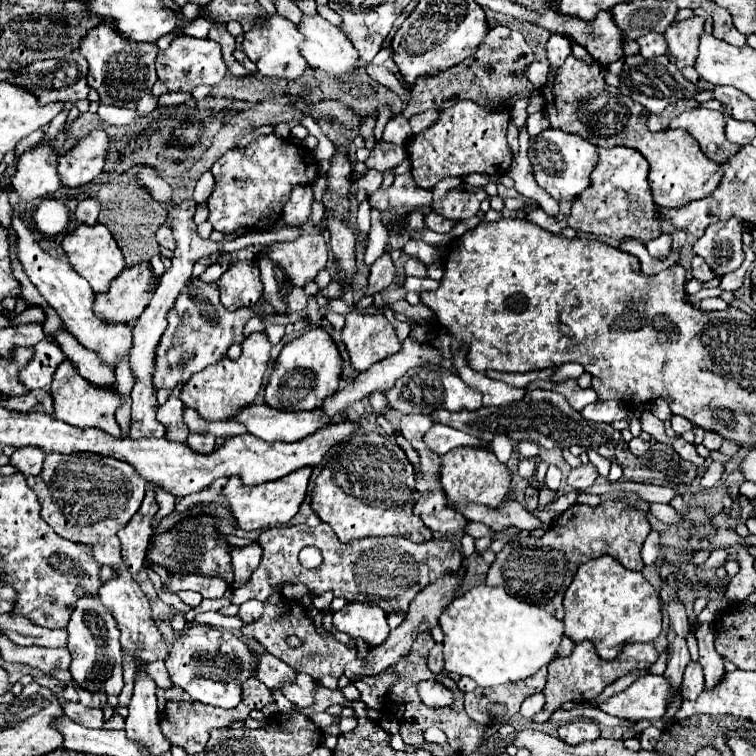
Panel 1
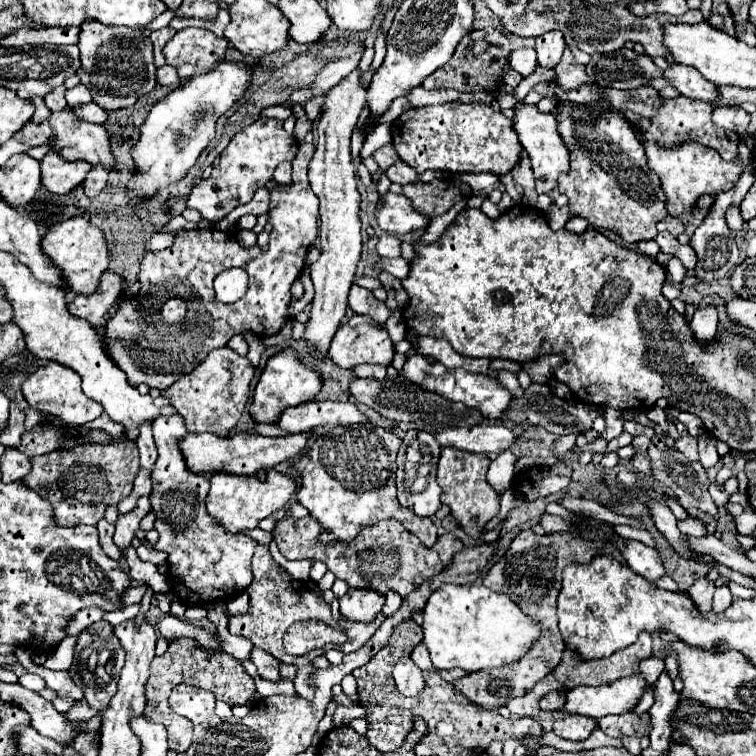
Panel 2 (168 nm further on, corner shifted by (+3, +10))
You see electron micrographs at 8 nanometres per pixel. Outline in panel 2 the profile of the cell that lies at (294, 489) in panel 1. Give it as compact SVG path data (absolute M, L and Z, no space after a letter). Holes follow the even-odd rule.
M273 468L267 472L265 480L259 480L257 476L233 476L227 472L217 472L211 476L207 512L213 518L221 520L225 530L235 534L235 532L241 532L243 528L257 528L257 524L263 518L285 508L293 492L295 492L295 480L289 474L277 472Z

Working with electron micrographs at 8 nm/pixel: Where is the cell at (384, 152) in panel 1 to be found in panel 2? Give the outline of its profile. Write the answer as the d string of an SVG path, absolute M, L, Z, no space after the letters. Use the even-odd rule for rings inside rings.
M391 142L387 144L387 148L377 150L377 152L373 154L373 158L375 158L375 162L379 164L379 168L383 168L383 170L387 170L391 164L395 164L395 162L399 160L399 156L397 156L397 152L395 152L395 146L393 146Z

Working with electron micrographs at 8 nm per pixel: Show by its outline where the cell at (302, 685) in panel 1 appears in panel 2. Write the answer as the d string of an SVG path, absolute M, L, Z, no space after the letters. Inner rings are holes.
M255 648L255 650L253 650L253 664L257 666L261 678L271 680L271 682L279 682L279 680L281 680L281 674L279 674L279 666L281 666L281 662L279 662L277 658L269 656L267 652Z

